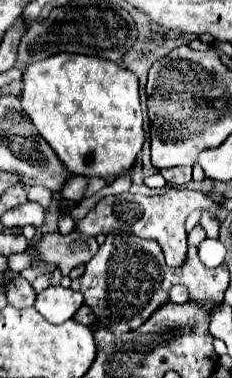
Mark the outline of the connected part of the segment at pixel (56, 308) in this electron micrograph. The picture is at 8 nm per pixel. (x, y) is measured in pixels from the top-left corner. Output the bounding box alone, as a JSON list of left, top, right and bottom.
[35,285,83,323]

